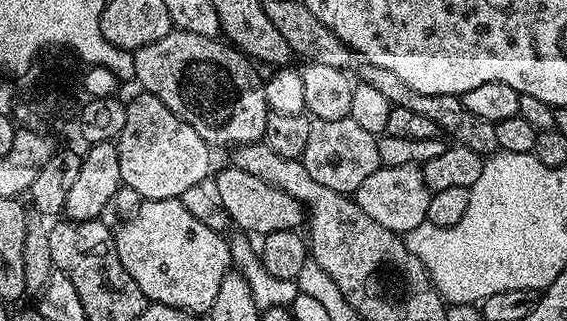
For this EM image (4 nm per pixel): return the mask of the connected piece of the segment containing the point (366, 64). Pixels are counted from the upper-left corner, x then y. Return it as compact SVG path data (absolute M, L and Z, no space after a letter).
M366 60L360 61L358 64L359 67L357 67L358 65L354 67L354 70L356 69L354 77L365 84L373 84L373 88L378 88L385 96L385 100L389 100L392 106L409 108L409 112L417 112L420 116L429 116L429 120L439 123L440 131L448 139L451 137L452 143L465 148L473 148L473 152L484 156L496 153L497 132L495 131L495 123L486 122L477 116L473 116L473 112L469 112L469 108L465 108L462 97L453 94L417 92L413 88L409 88L409 84L405 84L405 80L401 80L401 76L389 72L389 68L381 68Z

